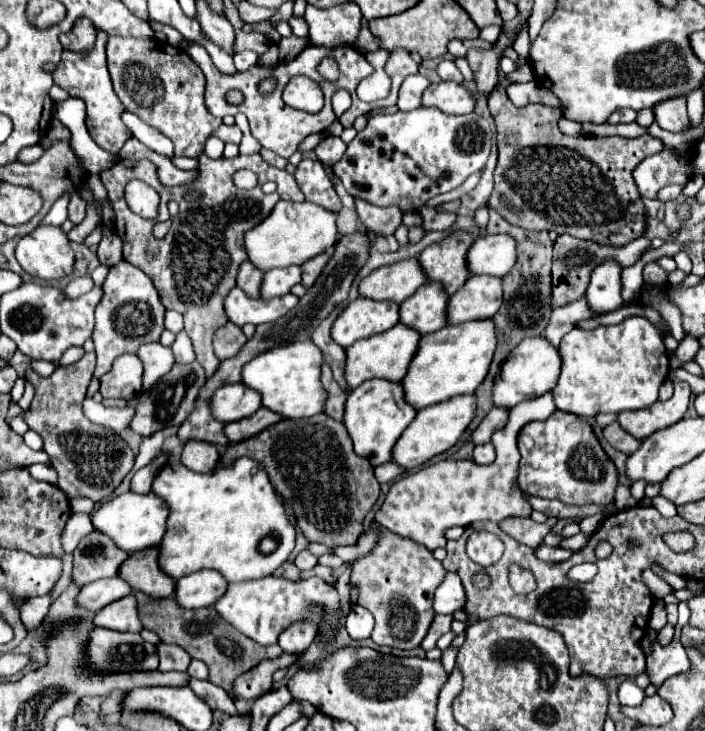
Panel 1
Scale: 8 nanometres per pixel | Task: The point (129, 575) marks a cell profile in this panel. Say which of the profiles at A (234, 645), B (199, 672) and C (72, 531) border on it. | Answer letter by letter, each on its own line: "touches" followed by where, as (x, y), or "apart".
A: touches (151, 596)
B: apart
C: apart

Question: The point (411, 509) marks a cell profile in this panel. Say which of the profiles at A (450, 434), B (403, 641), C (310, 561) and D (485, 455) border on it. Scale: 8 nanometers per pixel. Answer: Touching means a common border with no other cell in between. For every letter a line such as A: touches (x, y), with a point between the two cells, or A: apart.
A: touches (423, 465)
B: touches (403, 536)
C: apart
D: touches (489, 462)

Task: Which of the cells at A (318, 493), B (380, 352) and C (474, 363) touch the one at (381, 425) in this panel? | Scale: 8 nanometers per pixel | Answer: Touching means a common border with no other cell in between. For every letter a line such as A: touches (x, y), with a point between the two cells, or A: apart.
A: touches (352, 446)
B: touches (375, 378)
C: touches (405, 398)

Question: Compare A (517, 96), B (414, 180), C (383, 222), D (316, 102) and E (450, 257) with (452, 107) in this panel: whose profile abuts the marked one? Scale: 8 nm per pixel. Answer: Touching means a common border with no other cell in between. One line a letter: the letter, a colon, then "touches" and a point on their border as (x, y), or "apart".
A: apart
B: touches (444, 111)
C: apart
D: apart
E: apart

